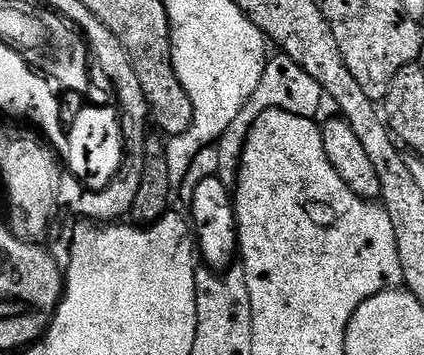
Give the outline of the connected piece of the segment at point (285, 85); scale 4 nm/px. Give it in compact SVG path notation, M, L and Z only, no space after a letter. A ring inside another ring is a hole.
M281 53L275 54L275 56L275 59L273 56L267 62L264 73L260 77L260 85L256 85L256 93L252 93L252 97L248 97L244 109L240 109L240 113L236 113L236 121L232 121L232 125L228 125L228 129L219 137L216 144L216 150L218 150L216 174L220 181L224 181L226 187L233 188L237 184L238 168L242 166L242 150L248 133L252 129L256 117L260 117L260 113L268 113L268 109L280 109L288 113L296 113L305 119L317 120L318 114L322 111L322 103L324 104L322 86L312 77L308 77L308 73L304 73L304 69L300 69L300 65L296 65L296 61L292 61Z

